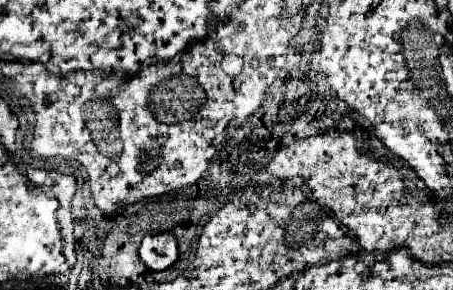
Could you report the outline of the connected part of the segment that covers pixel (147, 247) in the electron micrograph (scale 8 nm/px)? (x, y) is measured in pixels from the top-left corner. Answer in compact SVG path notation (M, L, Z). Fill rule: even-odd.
M170 232L146 236L138 248L138 254L148 269L162 271L172 266L178 258L176 238Z

